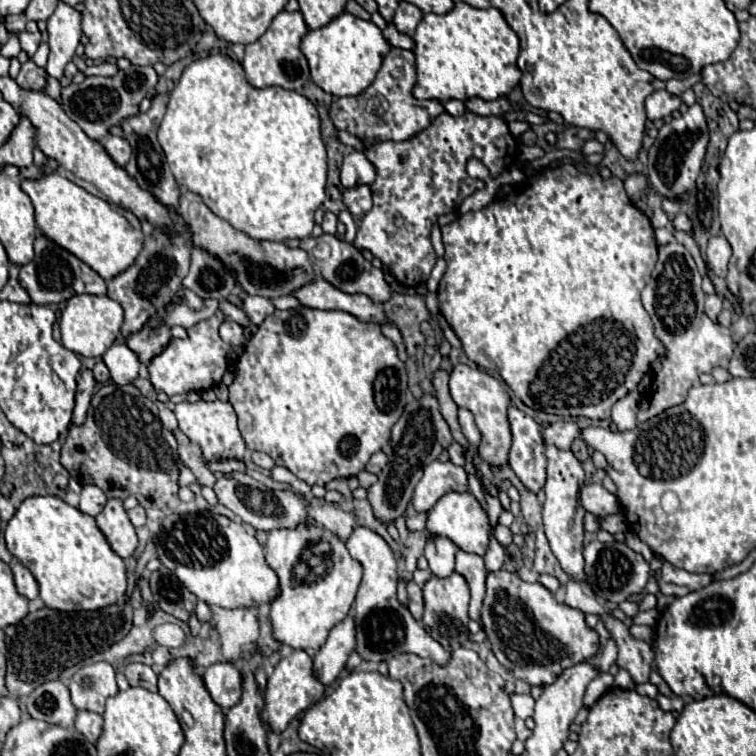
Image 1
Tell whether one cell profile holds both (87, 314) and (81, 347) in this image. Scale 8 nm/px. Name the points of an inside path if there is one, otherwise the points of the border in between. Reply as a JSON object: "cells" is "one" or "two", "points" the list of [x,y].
{"cells":"one","points":[[90,331]]}

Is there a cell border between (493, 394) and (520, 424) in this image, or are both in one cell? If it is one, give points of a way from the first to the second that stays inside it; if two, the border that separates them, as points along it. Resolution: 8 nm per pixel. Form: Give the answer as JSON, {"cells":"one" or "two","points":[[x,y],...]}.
{"cells":"two","points":[[508,464],[509,449],[512,445],[512,433],[510,430],[508,420],[508,408],[511,404]]}

